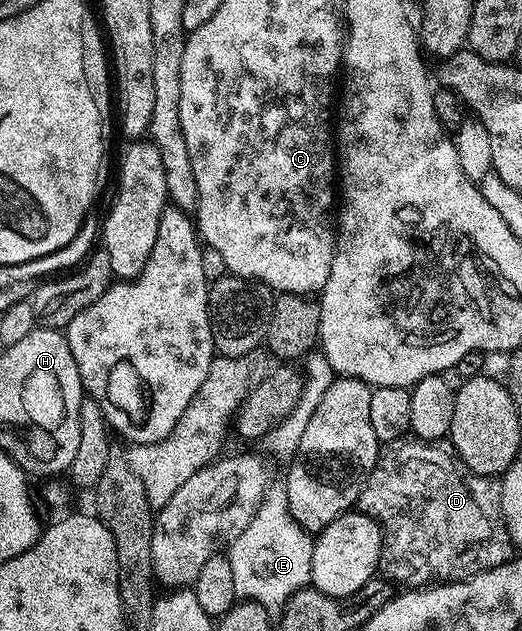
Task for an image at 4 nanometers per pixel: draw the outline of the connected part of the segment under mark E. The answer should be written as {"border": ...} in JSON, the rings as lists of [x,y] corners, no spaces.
{"border":[[[272,485],[253,520],[249,520],[249,528],[229,547],[236,599],[259,602],[268,614],[278,615],[287,601],[310,583],[314,547],[314,537],[303,530],[289,512],[286,489]]]}

